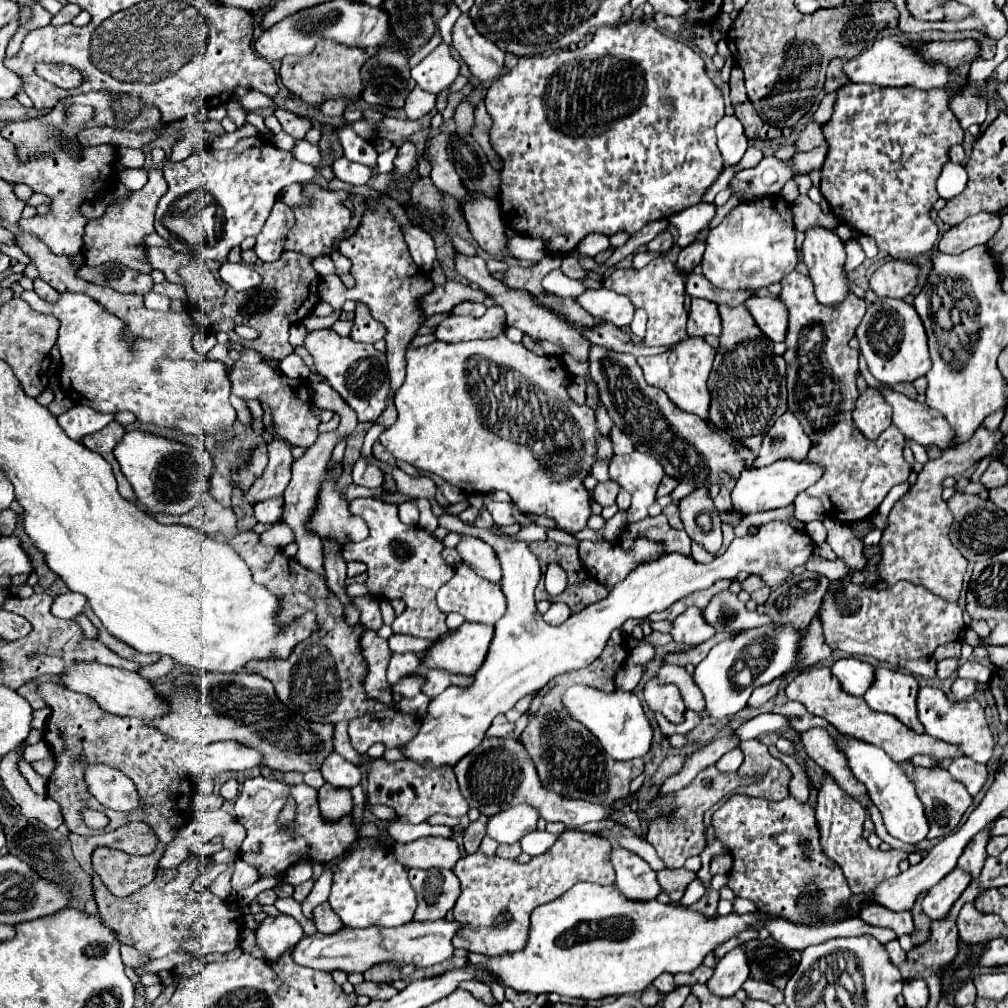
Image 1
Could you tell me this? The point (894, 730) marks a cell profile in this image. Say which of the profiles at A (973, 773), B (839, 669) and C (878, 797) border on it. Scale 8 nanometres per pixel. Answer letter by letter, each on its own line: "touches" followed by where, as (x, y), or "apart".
A: touches (953, 758)
B: touches (841, 686)
C: touches (875, 745)

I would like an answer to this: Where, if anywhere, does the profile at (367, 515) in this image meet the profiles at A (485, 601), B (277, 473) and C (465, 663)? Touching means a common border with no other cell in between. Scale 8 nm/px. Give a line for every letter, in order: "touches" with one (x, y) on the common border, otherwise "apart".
A: touches (437, 592)
B: apart
C: touches (442, 636)

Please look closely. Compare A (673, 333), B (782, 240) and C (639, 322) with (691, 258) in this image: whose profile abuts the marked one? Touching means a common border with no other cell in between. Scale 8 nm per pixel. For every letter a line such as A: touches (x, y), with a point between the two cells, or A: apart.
A: touches (679, 269)
B: touches (702, 253)
C: apart

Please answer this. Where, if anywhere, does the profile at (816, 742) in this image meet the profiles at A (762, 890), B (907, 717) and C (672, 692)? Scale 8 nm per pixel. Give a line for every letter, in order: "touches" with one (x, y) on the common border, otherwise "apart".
A: apart
B: apart
C: apart

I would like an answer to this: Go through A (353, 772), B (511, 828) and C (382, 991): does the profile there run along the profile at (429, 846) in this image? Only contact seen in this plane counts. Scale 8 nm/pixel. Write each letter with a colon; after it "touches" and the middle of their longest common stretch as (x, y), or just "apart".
A: apart
B: apart
C: apart

